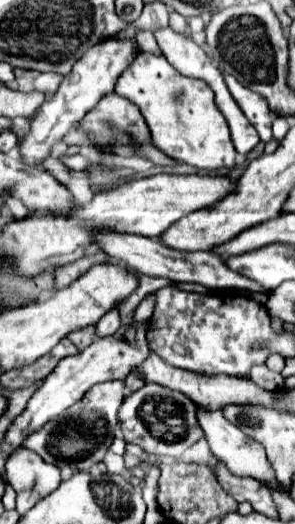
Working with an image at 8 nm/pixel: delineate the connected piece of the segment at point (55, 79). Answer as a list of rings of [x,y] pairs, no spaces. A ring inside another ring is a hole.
[[[41,73],[33,81],[33,87],[45,95],[51,95],[59,87],[59,81],[61,81],[61,75],[57,75],[57,73]]]

